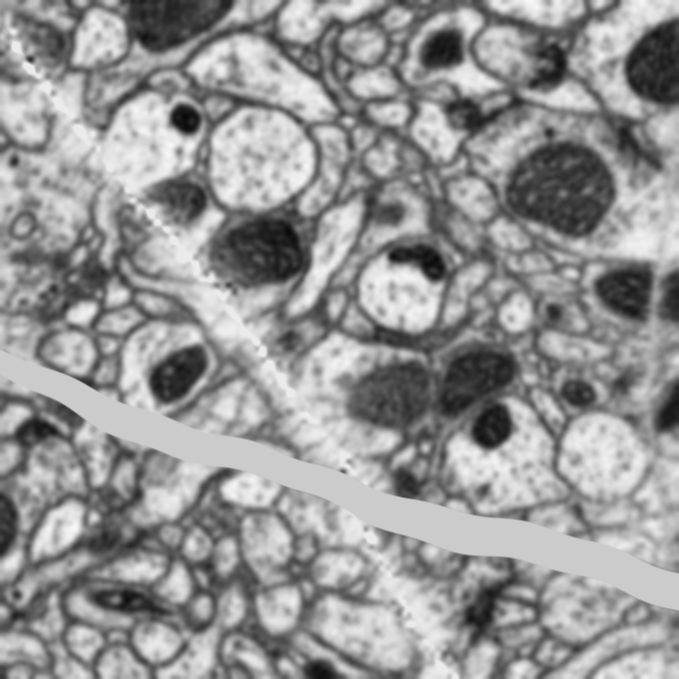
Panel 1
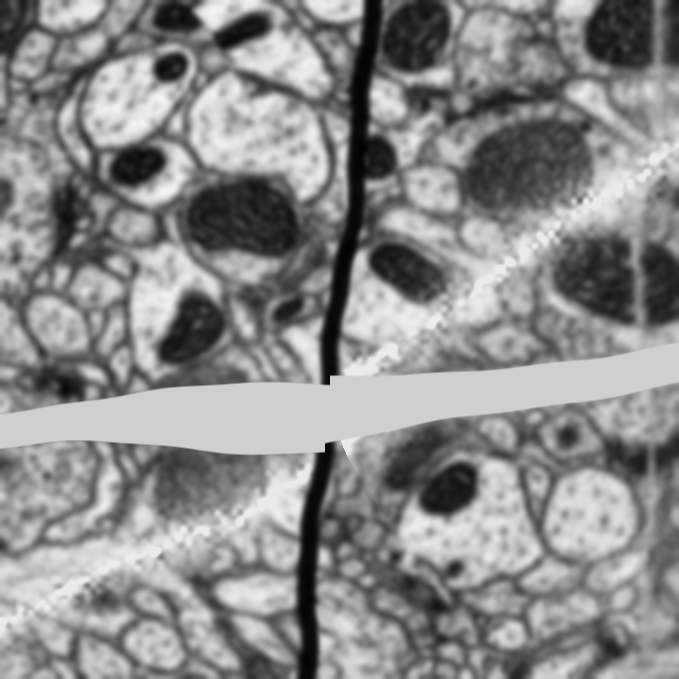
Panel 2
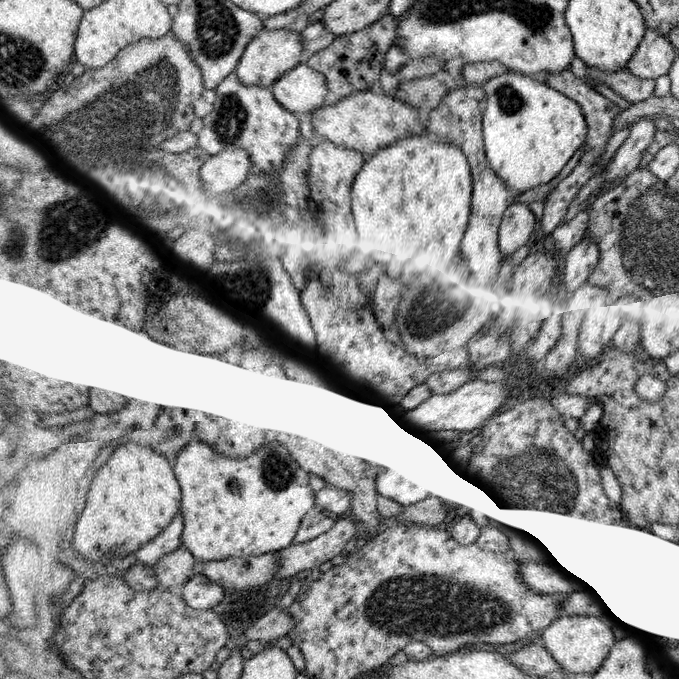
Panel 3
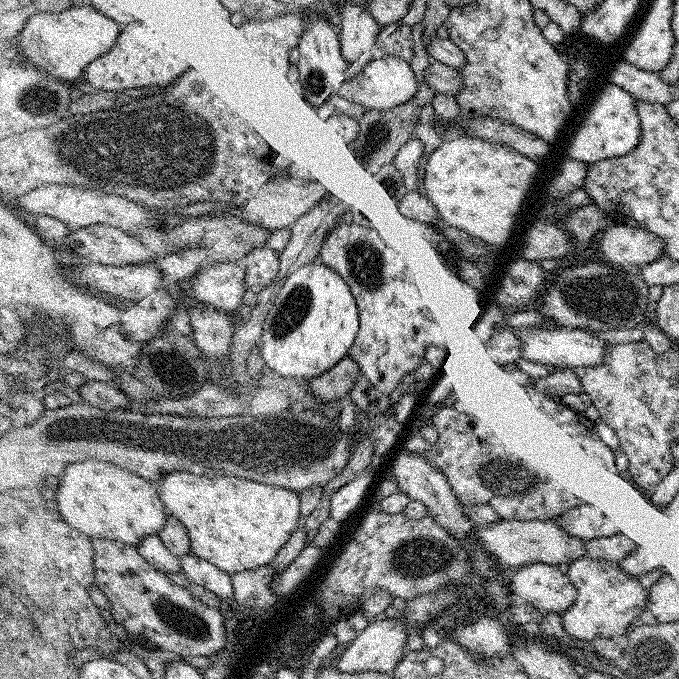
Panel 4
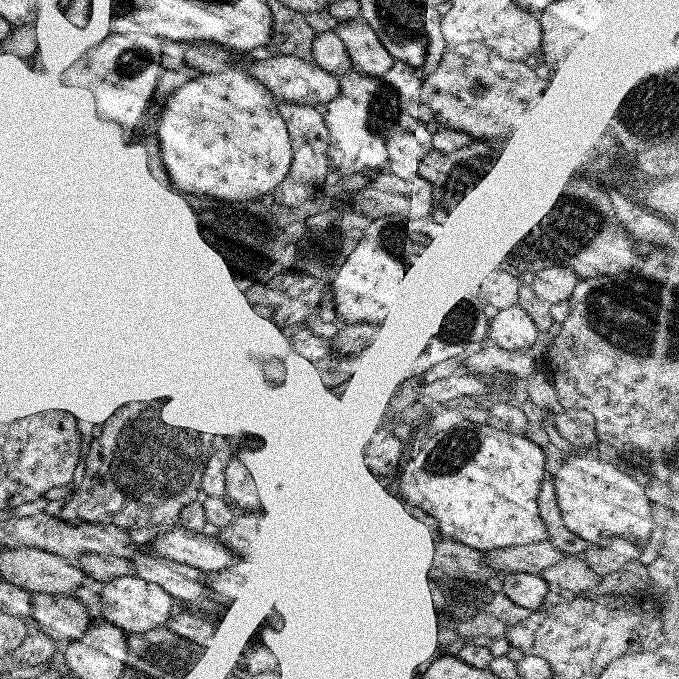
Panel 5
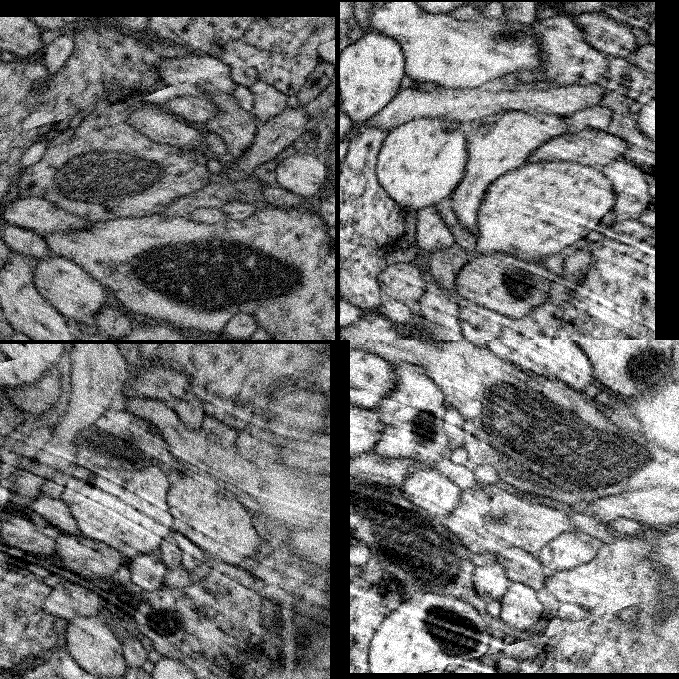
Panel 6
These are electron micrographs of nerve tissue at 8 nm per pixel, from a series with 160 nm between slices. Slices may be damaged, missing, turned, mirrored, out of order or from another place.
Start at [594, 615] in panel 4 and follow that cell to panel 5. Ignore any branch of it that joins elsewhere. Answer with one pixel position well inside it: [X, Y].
[95, 658]

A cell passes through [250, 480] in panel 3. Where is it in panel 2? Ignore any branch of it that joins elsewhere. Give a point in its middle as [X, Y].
[468, 519]

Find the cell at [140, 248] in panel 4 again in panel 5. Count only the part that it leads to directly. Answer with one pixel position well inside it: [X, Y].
[549, 285]

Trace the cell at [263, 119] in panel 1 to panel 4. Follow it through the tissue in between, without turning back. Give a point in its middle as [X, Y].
[496, 195]

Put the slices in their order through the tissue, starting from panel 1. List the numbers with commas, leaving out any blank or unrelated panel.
1, 2, 5, 3, 6, 4

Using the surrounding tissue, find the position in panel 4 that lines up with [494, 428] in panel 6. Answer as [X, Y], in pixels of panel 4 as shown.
[210, 137]

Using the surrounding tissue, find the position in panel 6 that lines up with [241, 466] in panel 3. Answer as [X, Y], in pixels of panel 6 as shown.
[120, 465]

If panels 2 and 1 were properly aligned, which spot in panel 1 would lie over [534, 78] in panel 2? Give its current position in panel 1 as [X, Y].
[559, 97]

